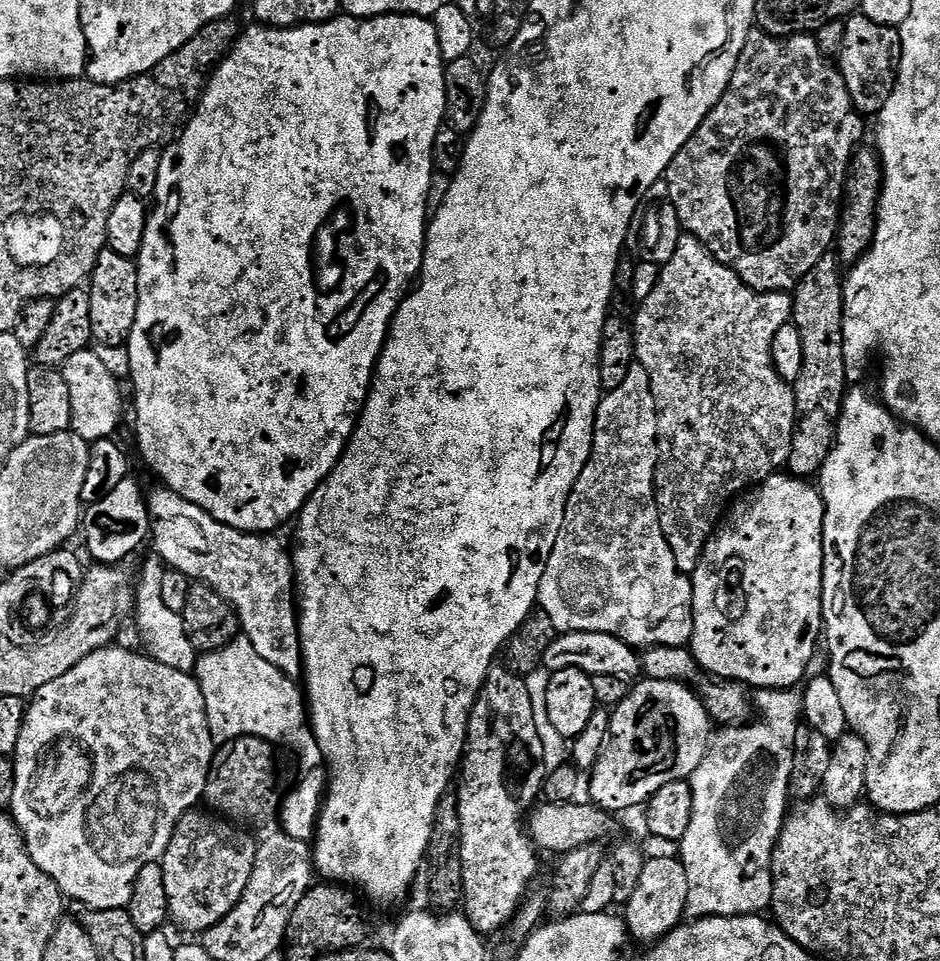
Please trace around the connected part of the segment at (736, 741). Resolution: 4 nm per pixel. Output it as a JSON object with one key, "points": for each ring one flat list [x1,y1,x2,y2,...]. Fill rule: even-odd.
{"points":[[760,690,754,704,764,717,760,724,749,722,724,726,711,737,708,753,690,777,694,814,690,830,678,841,678,859,686,870,687,915,692,920,705,916,751,916,772,907,772,855,790,811,796,735,802,723,801,693,796,690]]}

